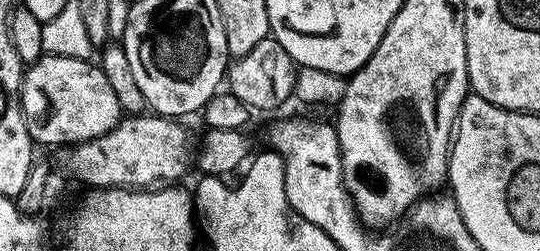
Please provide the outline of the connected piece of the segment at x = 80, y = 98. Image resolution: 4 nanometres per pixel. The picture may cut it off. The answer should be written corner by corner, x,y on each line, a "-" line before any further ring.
43,54
37,63
31,64
25,70
24,80
20,83
20,108
33,144
49,143
52,147
60,147
59,149
90,141
94,137
102,137
110,133
122,118
118,96
114,94
110,81
106,81
106,73
101,67
87,59
57,55

